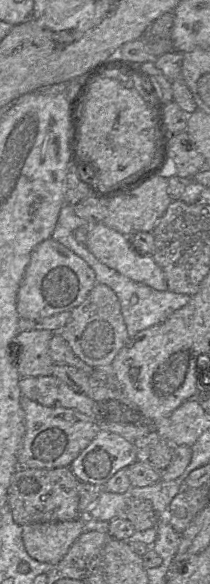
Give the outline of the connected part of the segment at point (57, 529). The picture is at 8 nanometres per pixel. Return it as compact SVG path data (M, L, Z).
M88 516L71 521L21 525L27 553L39 562L57 565L83 533L84 517Z

